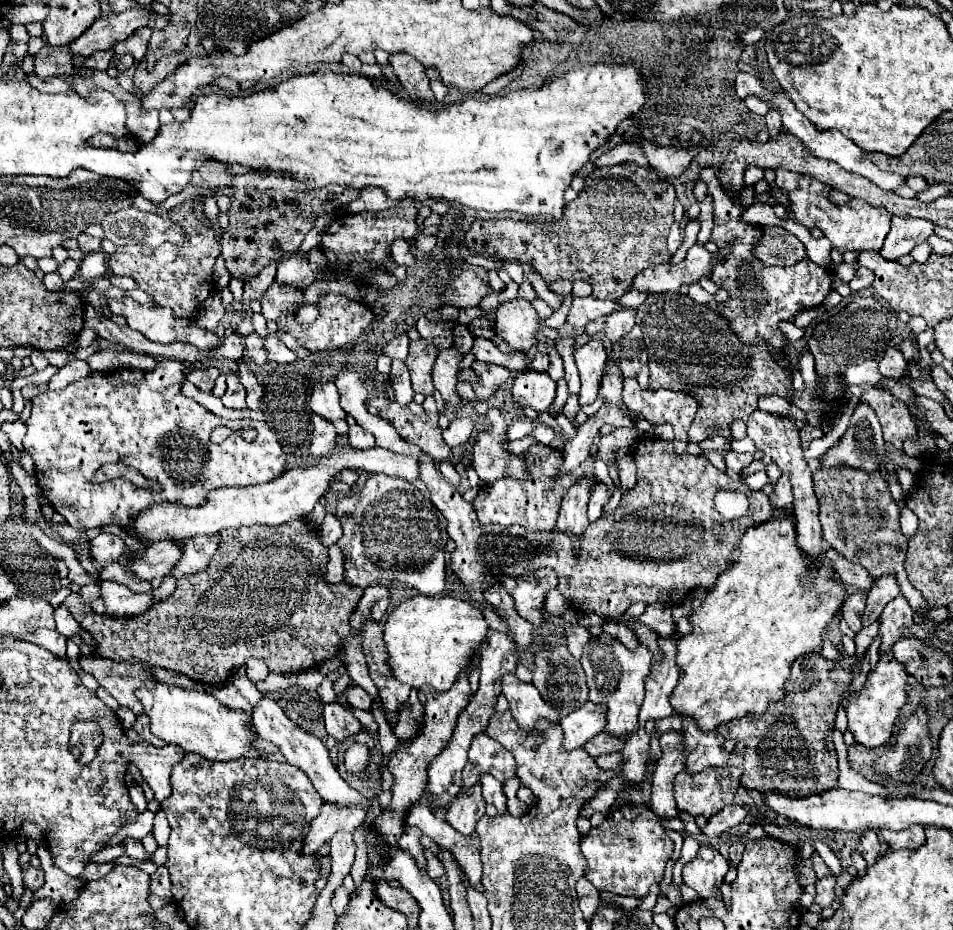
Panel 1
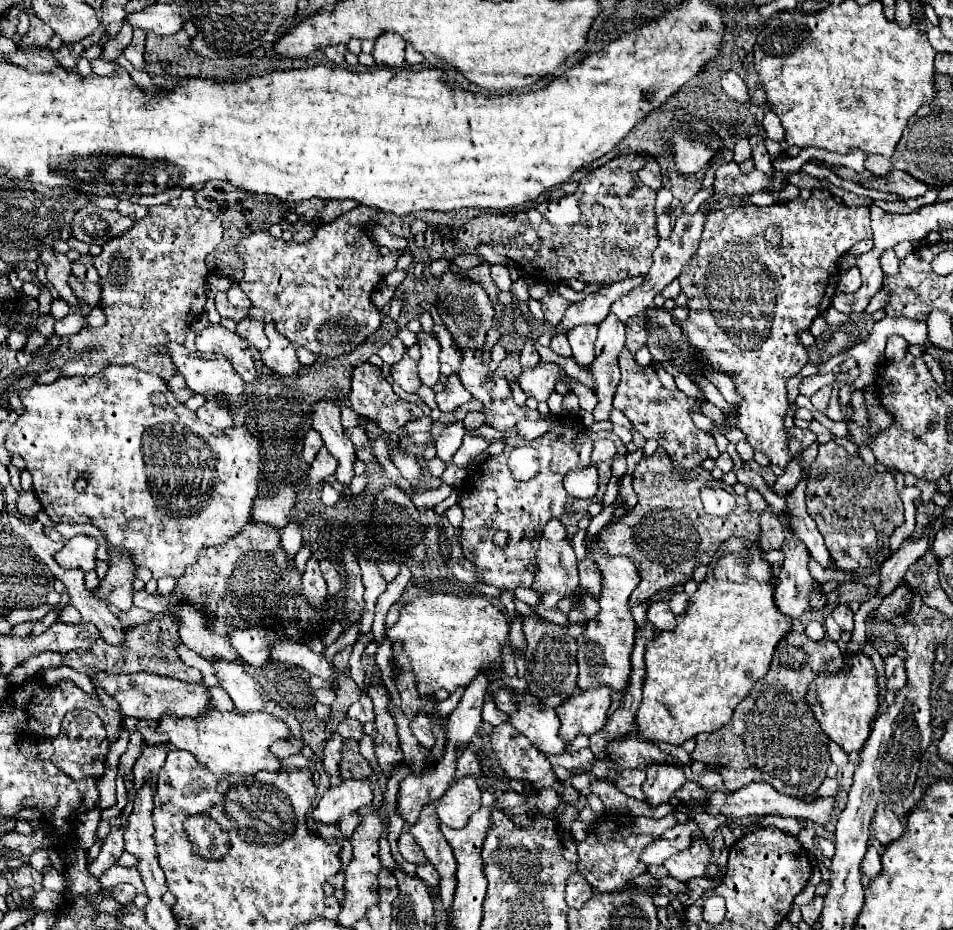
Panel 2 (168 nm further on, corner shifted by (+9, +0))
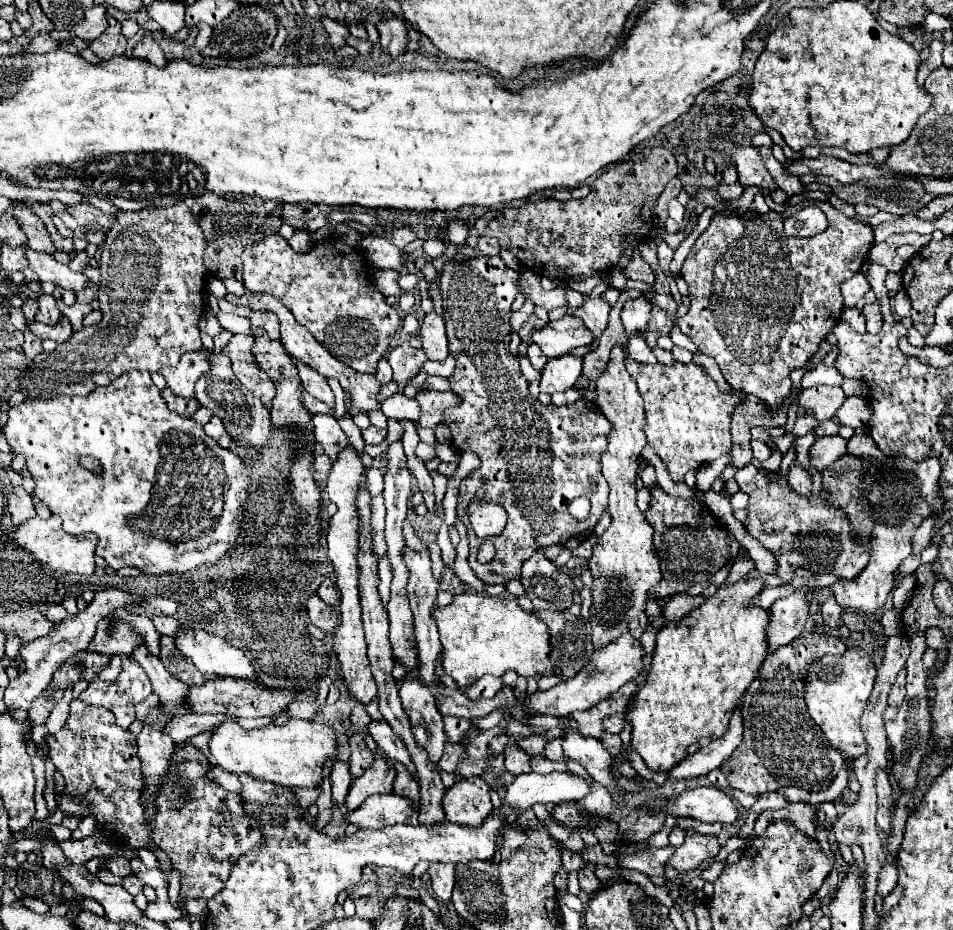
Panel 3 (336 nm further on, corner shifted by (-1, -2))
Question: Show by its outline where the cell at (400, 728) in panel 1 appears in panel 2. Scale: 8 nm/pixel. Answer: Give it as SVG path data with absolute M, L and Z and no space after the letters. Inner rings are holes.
M418 714L418 716L414 716L414 720L410 720L410 730L414 732L414 736L416 736L416 740L426 748L426 750L430 750L432 746L434 746L434 734L432 734L432 730L430 730L430 718L424 714Z

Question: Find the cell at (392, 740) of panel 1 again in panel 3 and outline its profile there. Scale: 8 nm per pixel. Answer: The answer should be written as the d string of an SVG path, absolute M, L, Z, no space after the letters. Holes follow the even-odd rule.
M383 556L378 564L378 575L380 578L378 590L382 598L382 605L386 608L386 604L390 600L390 585L392 581L391 566L386 556Z

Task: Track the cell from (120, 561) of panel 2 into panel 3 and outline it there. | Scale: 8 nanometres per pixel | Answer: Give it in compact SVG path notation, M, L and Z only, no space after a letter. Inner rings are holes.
M110 588L110 590L102 590L102 592L96 592L94 594L94 600L84 608L80 610L78 614L74 616L68 616L64 618L48 636L44 638L38 638L38 640L32 640L28 644L22 644L20 646L20 660L24 662L24 670L14 678L10 680L6 692L4 692L4 704L6 704L6 710L12 712L12 710L28 710L32 700L42 692L46 690L46 686L52 682L52 676L56 670L60 670L60 666L76 652L82 652L86 650L88 642L92 640L94 632L96 632L96 624L98 620L102 620L104 616L112 614L116 608L128 604L128 602L134 602L134 596L130 592L122 592L122 590L116 590L116 588Z

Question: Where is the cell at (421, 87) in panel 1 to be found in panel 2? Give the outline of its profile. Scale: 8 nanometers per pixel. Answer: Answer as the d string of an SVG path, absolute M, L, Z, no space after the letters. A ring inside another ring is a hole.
M386 32L384 36L380 36L376 40L372 56L374 56L378 66L404 68L404 64L406 64L406 60L404 60L404 46L406 46L406 42L402 40L402 36Z

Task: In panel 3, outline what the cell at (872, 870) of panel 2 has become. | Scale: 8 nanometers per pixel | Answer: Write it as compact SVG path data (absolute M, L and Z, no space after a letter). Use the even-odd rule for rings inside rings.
M886 864L884 870L880 870L880 876L878 876L878 896L886 898L896 888L896 880L898 880L896 866Z

